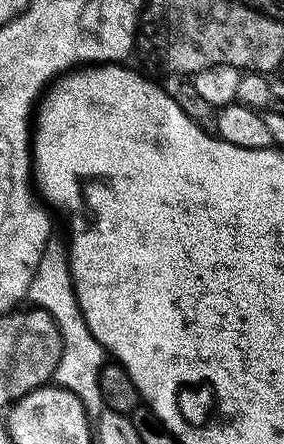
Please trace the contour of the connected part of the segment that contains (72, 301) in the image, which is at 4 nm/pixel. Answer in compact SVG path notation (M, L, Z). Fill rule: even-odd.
M51 238L46 242L26 300L29 305L41 308L43 312L52 315L60 331L63 353L56 367L55 383L61 388L70 389L83 402L89 417L95 418L104 408L101 398L100 374L106 363L106 353L104 347L98 342L98 338L94 338L88 321L85 320L78 306L78 298L72 285L72 275L68 265L68 250L65 241L60 240Z

